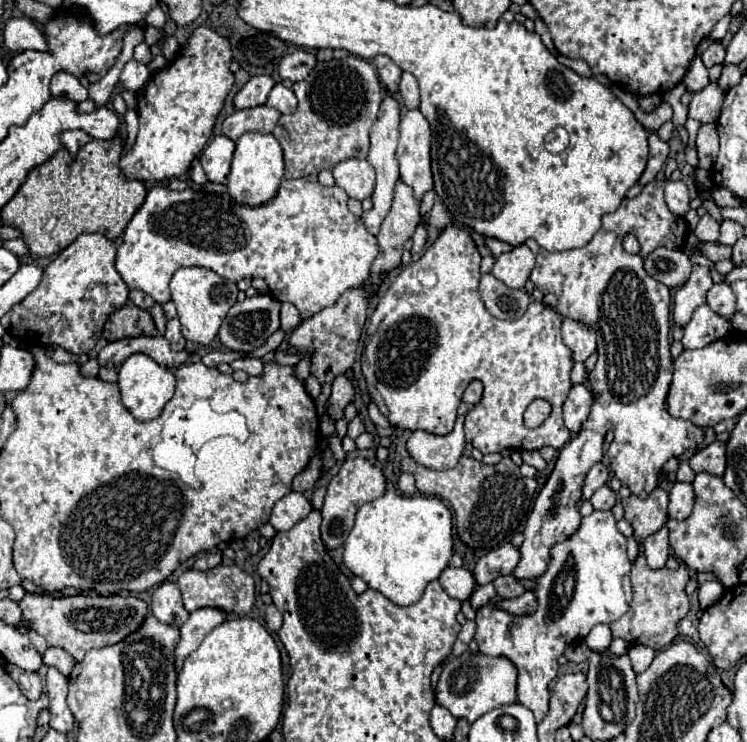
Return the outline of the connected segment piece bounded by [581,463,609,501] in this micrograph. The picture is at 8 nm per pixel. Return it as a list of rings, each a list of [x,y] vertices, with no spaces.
[[[603,463],[593,465],[593,467],[589,469],[589,473],[587,473],[585,483],[583,483],[583,495],[581,495],[581,499],[583,499],[583,501],[591,499],[591,495],[593,495],[599,487],[603,487],[603,485],[607,483],[607,479],[609,479],[607,467],[605,467]]]

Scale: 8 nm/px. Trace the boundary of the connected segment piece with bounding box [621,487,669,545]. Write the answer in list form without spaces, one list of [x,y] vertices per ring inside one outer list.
[[[657,487],[647,499],[639,499],[639,497],[631,495],[631,497],[623,499],[621,503],[625,507],[625,519],[635,529],[633,537],[637,539],[639,545],[643,545],[647,535],[657,533],[669,517],[667,515],[669,495],[661,487]]]

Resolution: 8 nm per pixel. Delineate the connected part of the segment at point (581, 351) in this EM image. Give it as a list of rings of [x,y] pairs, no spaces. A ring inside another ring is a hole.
[[[563,319],[561,337],[563,343],[571,349],[573,361],[585,361],[591,353],[595,353],[595,331],[585,329],[573,319]]]

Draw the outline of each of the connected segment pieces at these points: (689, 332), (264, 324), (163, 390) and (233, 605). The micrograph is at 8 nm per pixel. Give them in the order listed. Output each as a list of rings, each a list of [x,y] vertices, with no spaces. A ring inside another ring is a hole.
[[[701,305],[695,309],[691,321],[685,325],[685,335],[681,339],[683,347],[685,349],[699,349],[699,347],[705,347],[717,339],[723,339],[729,335],[731,331],[731,323],[713,313],[707,305]]]
[[[257,295],[229,309],[219,339],[231,351],[249,353],[265,345],[275,331],[279,331],[279,301],[271,295]]]
[[[135,353],[121,363],[117,385],[119,385],[119,391],[121,391],[121,401],[129,409],[129,413],[137,421],[151,421],[151,419],[161,415],[165,403],[173,397],[175,375],[173,375],[173,371],[157,365],[151,357],[143,355],[143,353]]]
[[[217,565],[215,569],[209,569],[209,571],[191,569],[191,571],[187,571],[179,577],[177,585],[179,585],[181,595],[183,595],[183,605],[189,613],[195,611],[195,609],[201,609],[201,607],[215,607],[215,609],[221,609],[225,613],[245,615],[255,605],[255,581],[249,573],[245,573],[237,565],[229,565],[229,567],[227,565]],[[225,577],[231,579],[229,587],[223,583]]]

